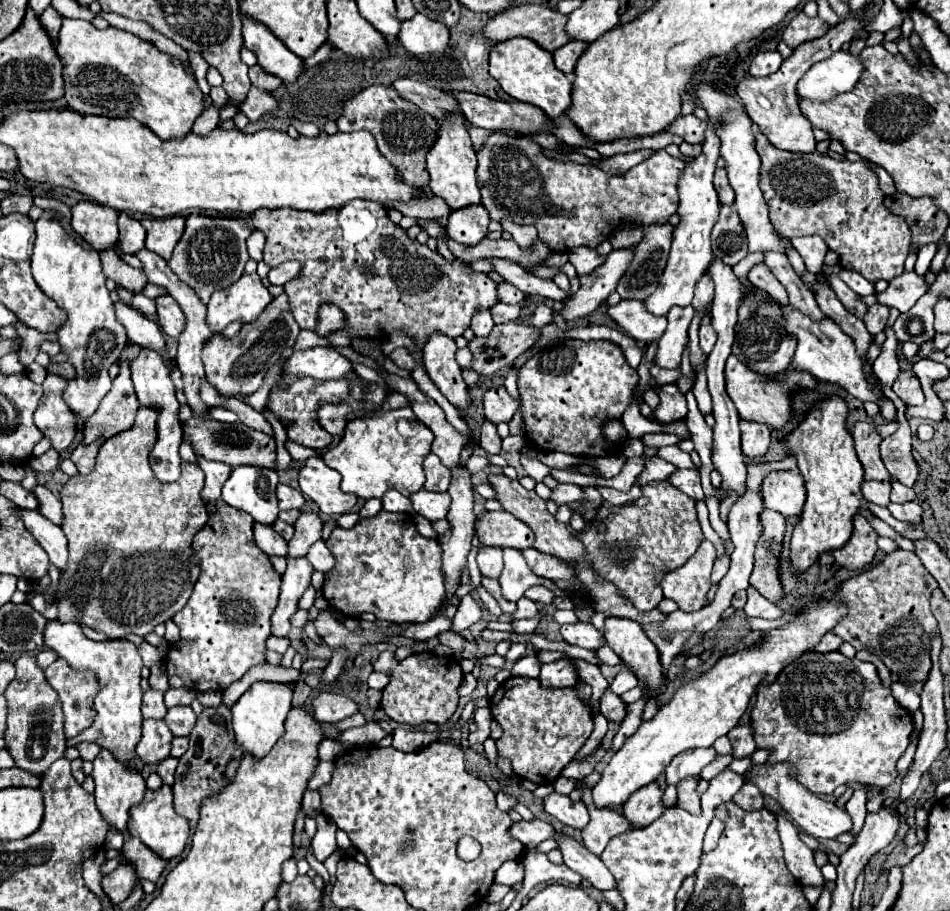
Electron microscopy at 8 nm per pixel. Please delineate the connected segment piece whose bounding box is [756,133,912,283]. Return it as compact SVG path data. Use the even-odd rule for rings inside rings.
M756 133L756 151L762 159L762 181L760 187L764 191L766 203L770 207L772 225L786 239L794 239L800 235L820 235L826 245L840 257L840 267L850 269L876 283L878 279L890 281L892 277L904 271L904 259L910 253L910 227L900 217L890 213L884 207L884 193L878 185L878 175L870 169L866 159L860 161L836 161L818 151L814 153L790 153L776 149L764 135Z

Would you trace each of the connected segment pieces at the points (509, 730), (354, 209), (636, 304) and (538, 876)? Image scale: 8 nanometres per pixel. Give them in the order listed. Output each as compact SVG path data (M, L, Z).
M530 677L506 679L492 695L490 711L492 711L494 721L498 721L504 729L504 737L496 743L498 753L510 759L512 769L518 777L530 779L532 783L538 783L538 785L556 781L560 771L574 759L574 755L580 751L580 747L586 743L586 739L590 737L590 733L594 729L590 709L574 687L546 689L540 685L540 679L530 679Z
M354 199L348 207L328 209L322 213L278 207L256 211L252 221L254 227L266 235L264 263L268 267L276 267L290 259L296 259L302 265L302 277L284 285L286 295L290 295L292 315L300 329L314 331L320 305L334 303L346 313L348 331L336 333L332 339L350 339L352 335L360 335L374 341L386 341L384 337L402 329L422 349L430 333L440 331L450 339L456 339L470 327L470 319L478 309L492 309L498 303L498 283L492 281L488 273L478 273L458 259L450 263L438 251L430 251L426 245L412 241L400 225L394 225L388 219L388 213L380 203Z
M620 301L614 307L608 307L608 315L636 341L656 341L666 331L666 319L654 317L644 311L642 301Z
M528 851L522 857L522 863L526 867L526 877L522 881L522 889L526 893L530 893L536 885L540 883L570 883L570 885L580 885L582 877L578 873L574 873L572 869L568 869L564 863L562 865L554 865L548 861L548 857L540 851Z

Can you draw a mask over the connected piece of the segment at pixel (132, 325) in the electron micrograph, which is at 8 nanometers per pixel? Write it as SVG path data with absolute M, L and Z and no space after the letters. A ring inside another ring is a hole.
M116 303L116 317L126 327L128 339L132 343L144 345L144 347L152 347L154 351L164 351L164 357L168 359L168 363L174 365L174 359L168 355L166 343L162 339L162 331L156 327L154 321L146 319L144 315L136 313L134 309L130 309L124 303Z

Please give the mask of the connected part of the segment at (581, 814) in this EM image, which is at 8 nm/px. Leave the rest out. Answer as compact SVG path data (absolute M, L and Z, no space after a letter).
M556 791L546 795L544 809L546 813L550 813L552 817L560 819L562 823L570 827L584 829L588 825L588 809L584 807L582 801L572 801L568 795L560 795Z

